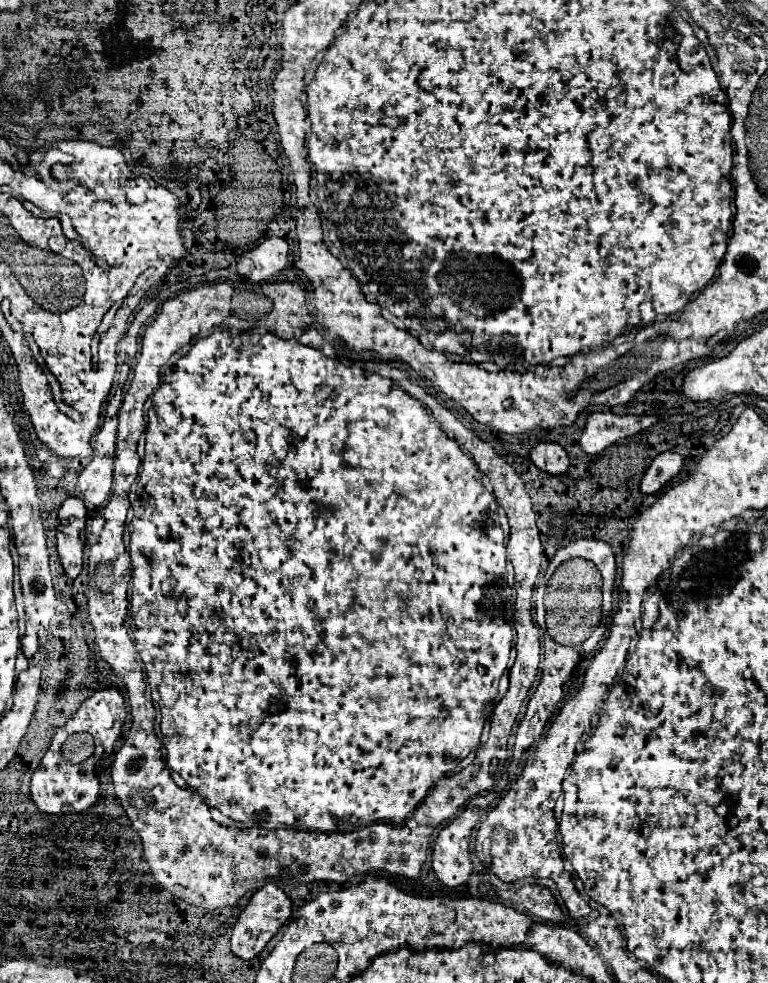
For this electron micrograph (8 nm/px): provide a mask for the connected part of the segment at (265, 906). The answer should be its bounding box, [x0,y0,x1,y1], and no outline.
[231,884,291,960]

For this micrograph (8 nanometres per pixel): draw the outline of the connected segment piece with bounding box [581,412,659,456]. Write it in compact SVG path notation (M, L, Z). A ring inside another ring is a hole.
M593 412L587 418L587 426L581 436L581 448L585 454L599 454L609 444L647 430L659 422L657 415L617 415L611 412Z

